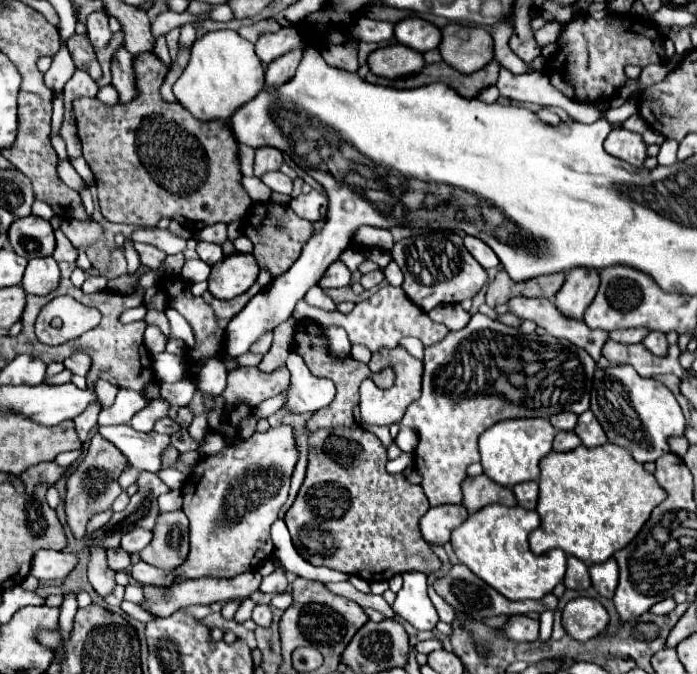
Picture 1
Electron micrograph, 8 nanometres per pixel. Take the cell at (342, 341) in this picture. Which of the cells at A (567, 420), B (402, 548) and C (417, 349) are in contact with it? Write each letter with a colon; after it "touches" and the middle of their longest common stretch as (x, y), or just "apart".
A: apart
B: touches (329, 347)
C: apart

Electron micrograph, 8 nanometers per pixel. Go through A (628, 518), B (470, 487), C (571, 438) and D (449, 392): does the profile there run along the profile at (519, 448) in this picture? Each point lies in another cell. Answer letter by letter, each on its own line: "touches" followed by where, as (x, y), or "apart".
A: touches (539, 463)
B: touches (495, 481)
C: touches (552, 440)
D: touches (499, 422)

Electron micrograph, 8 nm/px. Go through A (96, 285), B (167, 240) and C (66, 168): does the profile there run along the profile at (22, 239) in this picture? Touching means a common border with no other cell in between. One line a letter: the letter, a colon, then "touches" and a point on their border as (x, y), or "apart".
A: apart
B: apart
C: apart

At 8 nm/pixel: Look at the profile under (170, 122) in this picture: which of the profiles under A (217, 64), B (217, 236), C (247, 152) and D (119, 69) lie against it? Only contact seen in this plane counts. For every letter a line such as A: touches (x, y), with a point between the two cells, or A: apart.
A: touches (193, 114)
B: touches (213, 225)
C: touches (238, 159)
D: touches (134, 84)

